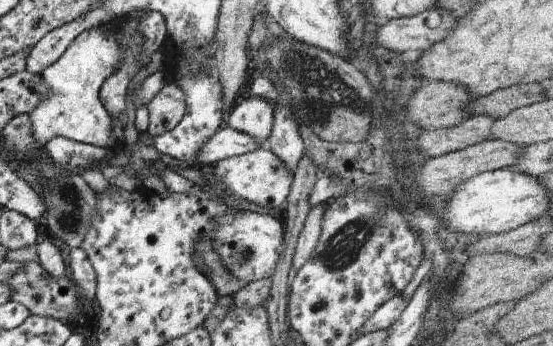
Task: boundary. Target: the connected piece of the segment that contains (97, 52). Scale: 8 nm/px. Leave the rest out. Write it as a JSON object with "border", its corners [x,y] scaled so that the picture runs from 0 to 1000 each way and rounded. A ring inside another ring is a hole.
{"border":[[[197,66],[152,87],[94,188],[76,202],[90,263],[87,280],[51,329],[63,405],[83,419],[90,402],[116,393],[183,428],[203,428],[212,405],[204,344],[179,277],[186,234],[210,214],[219,176],[219,136],[203,87]]]}

